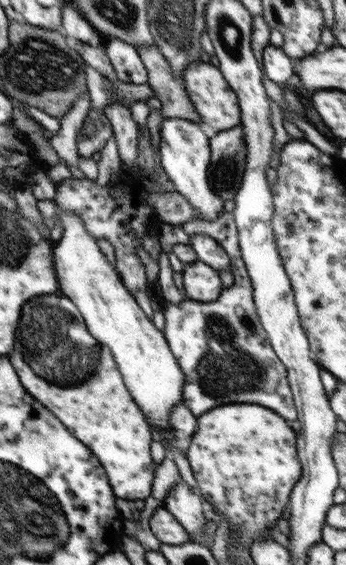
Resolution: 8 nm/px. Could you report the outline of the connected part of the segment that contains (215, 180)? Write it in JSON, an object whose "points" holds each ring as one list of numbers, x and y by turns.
{"points":[[241,125,227,131,210,133,209,150,209,186,224,201,234,200,246,169,247,150]]}

